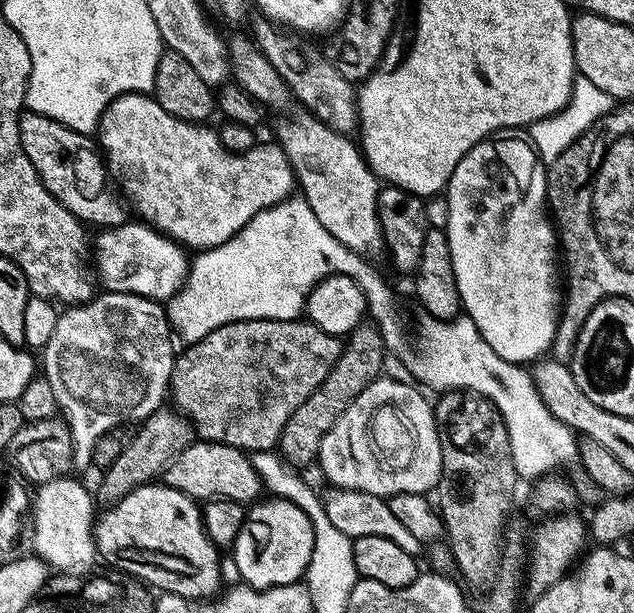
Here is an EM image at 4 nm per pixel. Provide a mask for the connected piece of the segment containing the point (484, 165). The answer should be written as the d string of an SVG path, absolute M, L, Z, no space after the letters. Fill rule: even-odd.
M495 136L481 142L456 168L448 187L450 194L450 219L444 223L444 229L450 235L452 264L456 264L456 284L460 288L462 308L465 317L470 318L480 328L480 336L488 340L492 352L504 360L515 364L534 364L545 359L553 351L558 321L560 319L560 239L548 209L548 166L534 150L533 142L522 136Z

